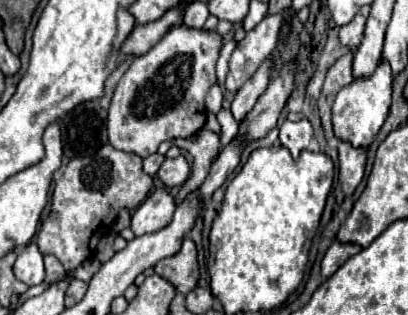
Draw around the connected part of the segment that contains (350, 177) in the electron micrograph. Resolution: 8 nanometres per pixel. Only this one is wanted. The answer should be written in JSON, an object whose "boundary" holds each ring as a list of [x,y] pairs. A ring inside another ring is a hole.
{"boundary":[[[340,142],[338,154],[340,154],[340,172],[338,172],[338,184],[334,188],[334,198],[340,204],[346,196],[352,196],[356,186],[362,182],[366,152],[364,148],[352,148],[350,144]]]}

